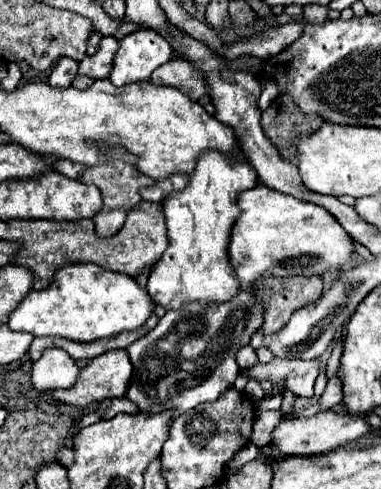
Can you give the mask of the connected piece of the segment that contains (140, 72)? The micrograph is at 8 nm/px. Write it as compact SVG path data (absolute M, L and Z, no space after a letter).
M153 29L133 31L131 35L119 39L109 81L117 87L123 87L131 81L147 81L151 73L171 57L173 49L161 33Z

